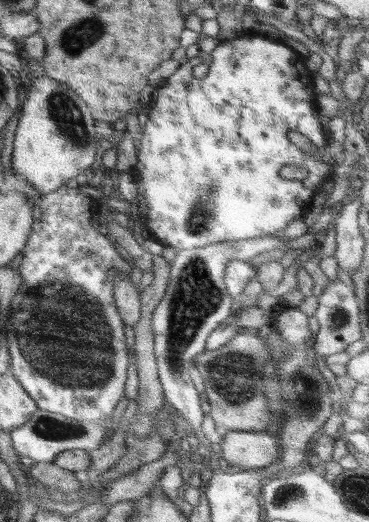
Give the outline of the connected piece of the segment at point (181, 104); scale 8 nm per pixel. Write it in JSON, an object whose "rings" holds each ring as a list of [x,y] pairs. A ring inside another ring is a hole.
{"rings":[[[244,35],[225,43],[219,43],[216,48],[207,54],[207,58],[196,56],[190,58],[185,64],[180,65],[165,82],[163,87],[157,88],[153,94],[150,113],[147,115],[148,124],[142,129],[143,136],[140,138],[141,149],[138,151],[138,161],[132,171],[136,174],[137,194],[141,194],[147,204],[147,223],[151,240],[165,247],[175,249],[191,250],[216,244],[219,242],[235,241],[249,238],[261,237],[270,234],[279,234],[293,220],[304,219],[304,216],[311,208],[311,202],[317,188],[325,180],[332,177],[332,167],[323,163],[319,152],[323,151],[331,142],[326,140],[321,129],[321,123],[317,119],[317,109],[315,109],[315,98],[313,88],[313,72],[310,71],[305,62],[305,55],[298,53],[295,49],[283,43],[273,42],[265,37]],[[207,63],[209,65],[207,75],[202,79],[197,79],[193,75],[193,67],[197,64]],[[290,130],[297,130],[311,140],[311,144],[316,146],[315,152],[309,154],[302,152],[295,144],[289,142],[288,134]],[[289,164],[301,164],[308,170],[308,176],[303,180],[285,179],[279,176],[279,170]]]}

